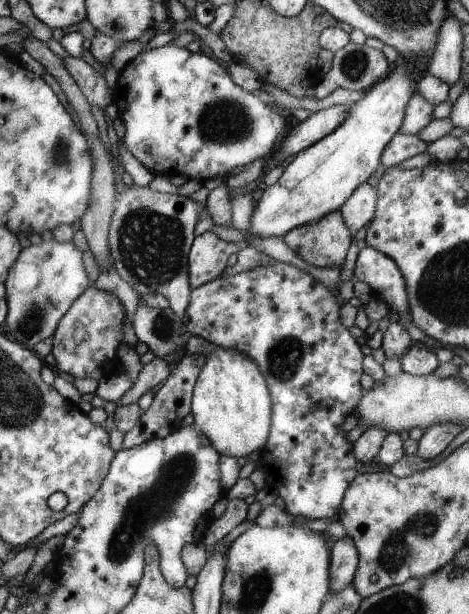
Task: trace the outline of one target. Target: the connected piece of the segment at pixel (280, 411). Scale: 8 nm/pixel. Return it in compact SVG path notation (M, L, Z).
M279 261L273 264L273 266L258 266L235 275L217 277L200 287L192 289L190 301L186 306L182 322L184 323L185 330L190 335L204 338L217 347L237 349L240 353L244 353L254 361L260 367L260 371L264 373L268 381L270 393L272 394L273 416L268 442L262 450L259 464L262 470L266 472L266 485L271 486L278 496L283 498L287 514L289 516L293 515L299 520L304 517L308 519L335 520L341 512L341 504L345 494L348 492L348 488L359 476L357 471L358 460L354 453L354 442L347 440L347 436L341 430L341 426L343 426L345 418L360 404L364 396L364 390L361 382L361 376L363 376L363 370L361 370L363 352L361 352L359 344L355 342L355 338L349 334L349 330L341 324L341 320L339 320L339 303L334 294L331 294L329 288L325 288L321 282L317 282L308 272L304 272L289 263Z

